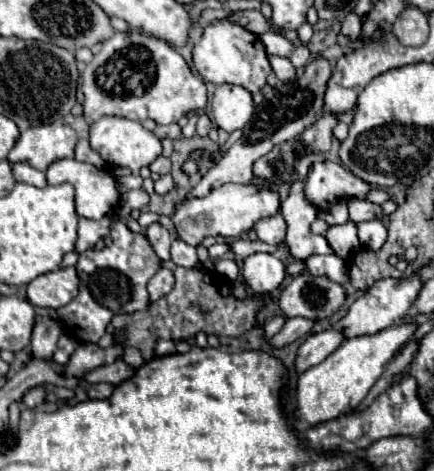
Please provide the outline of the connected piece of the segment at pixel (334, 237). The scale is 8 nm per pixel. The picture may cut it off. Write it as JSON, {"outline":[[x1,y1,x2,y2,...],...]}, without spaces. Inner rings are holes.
{"outline":[[347,222,341,226,331,226,325,238,327,238,329,246,333,248,333,252,343,260,347,260,355,250,361,248,353,222]]}

